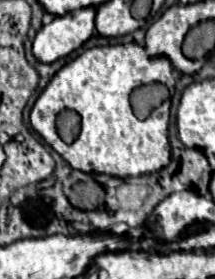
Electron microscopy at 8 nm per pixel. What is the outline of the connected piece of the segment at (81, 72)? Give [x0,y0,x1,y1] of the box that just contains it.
[31,43,181,177]

